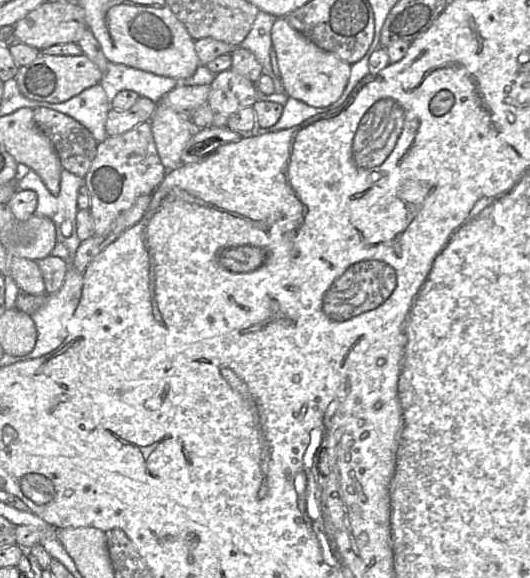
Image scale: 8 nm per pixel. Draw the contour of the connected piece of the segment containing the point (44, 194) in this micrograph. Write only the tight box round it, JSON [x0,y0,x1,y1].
[16,169,83,269]

